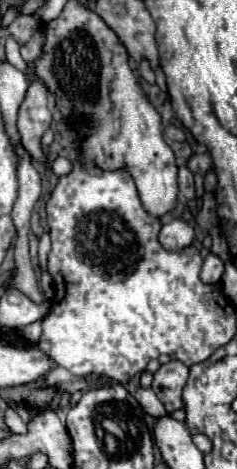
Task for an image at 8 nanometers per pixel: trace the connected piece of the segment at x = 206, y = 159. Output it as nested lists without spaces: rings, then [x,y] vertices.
[[[193,155],[189,161],[187,161],[187,167],[193,171],[193,173],[199,173],[199,175],[205,175],[211,167],[211,157],[209,155]]]

